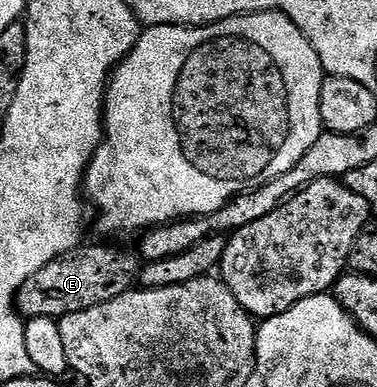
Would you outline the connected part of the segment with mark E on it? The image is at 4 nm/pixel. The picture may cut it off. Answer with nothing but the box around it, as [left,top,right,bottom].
[17,243,141,319]

